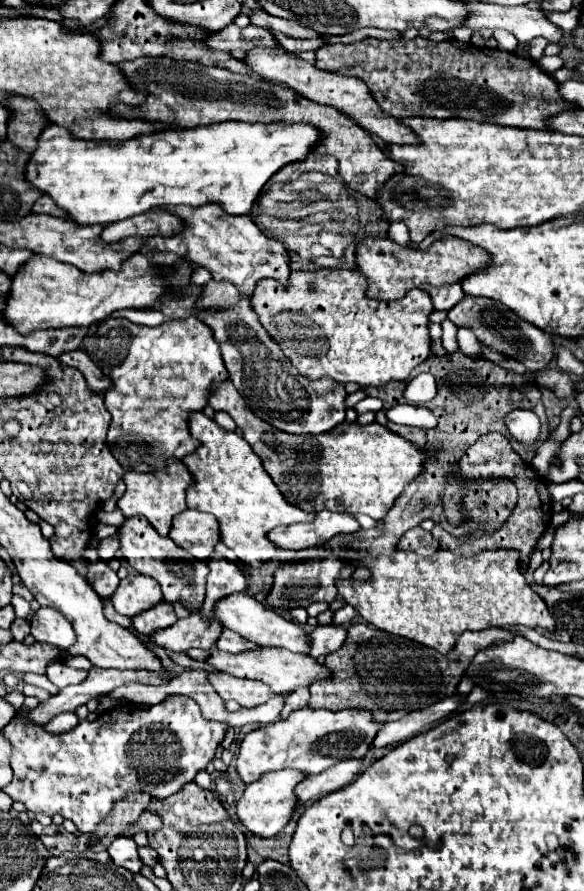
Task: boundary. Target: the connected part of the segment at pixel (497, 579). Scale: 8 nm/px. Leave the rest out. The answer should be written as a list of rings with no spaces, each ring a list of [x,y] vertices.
[[[438,549],[432,557],[420,557],[412,561],[396,561],[390,556],[358,559],[360,567],[370,571],[368,579],[340,579],[336,581],[338,593],[344,597],[348,605],[352,605],[370,625],[380,631],[400,635],[412,641],[418,641],[426,647],[432,647],[440,653],[448,653],[460,633],[466,629],[480,631],[488,627],[502,625],[526,625],[526,627],[544,627],[554,629],[554,619],[546,607],[546,603],[526,585],[524,575],[518,569],[518,553],[512,549],[494,549],[480,551],[472,557],[458,557],[452,551]]]

